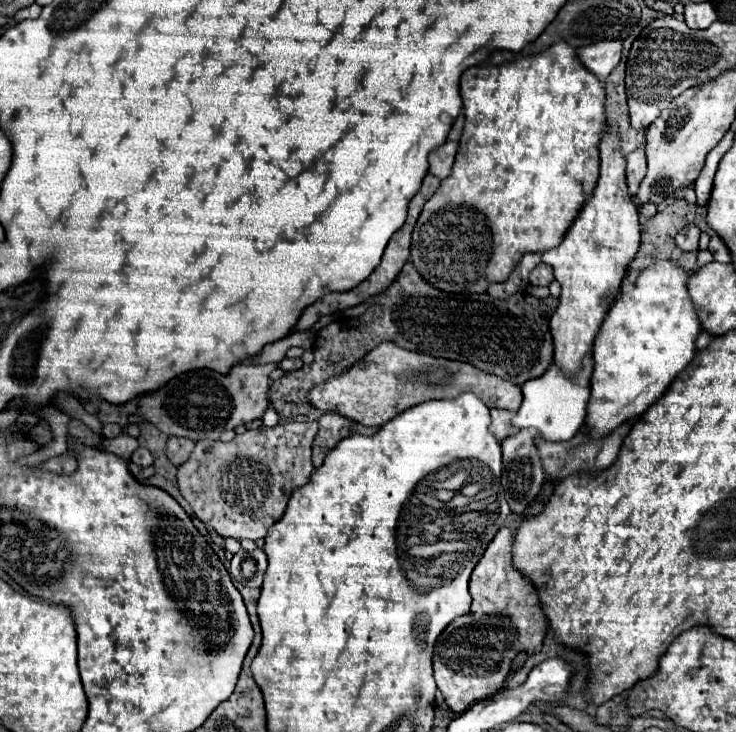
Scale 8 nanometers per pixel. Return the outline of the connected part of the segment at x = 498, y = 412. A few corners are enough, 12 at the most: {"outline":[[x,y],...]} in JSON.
{"outline":[[491,409],[491,433],[499,441],[515,435],[515,411]]}

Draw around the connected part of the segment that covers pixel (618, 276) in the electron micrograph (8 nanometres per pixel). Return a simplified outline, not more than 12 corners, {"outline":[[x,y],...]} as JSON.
{"outline":[[621,133],[559,247],[555,363],[575,373],[641,243]]}

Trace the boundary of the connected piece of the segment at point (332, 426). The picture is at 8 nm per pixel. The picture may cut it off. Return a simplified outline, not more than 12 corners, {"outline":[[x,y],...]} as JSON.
{"outline":[[337,413],[319,417],[313,441],[313,465],[319,467],[341,439],[375,427],[351,423]]}

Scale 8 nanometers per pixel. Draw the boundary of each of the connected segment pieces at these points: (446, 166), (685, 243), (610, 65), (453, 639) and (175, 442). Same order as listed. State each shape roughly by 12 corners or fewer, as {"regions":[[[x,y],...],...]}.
{"regions":[[[445,141],[429,153],[429,171],[445,179],[451,173],[457,143]],[[695,225],[683,227],[675,237],[681,251],[699,249],[699,231]],[[619,41],[577,49],[577,59],[605,79],[621,59]],[[499,529],[471,573],[471,611],[435,643],[455,713],[495,695],[547,633]],[[169,437],[165,455],[175,467],[189,459],[193,441]]]}

